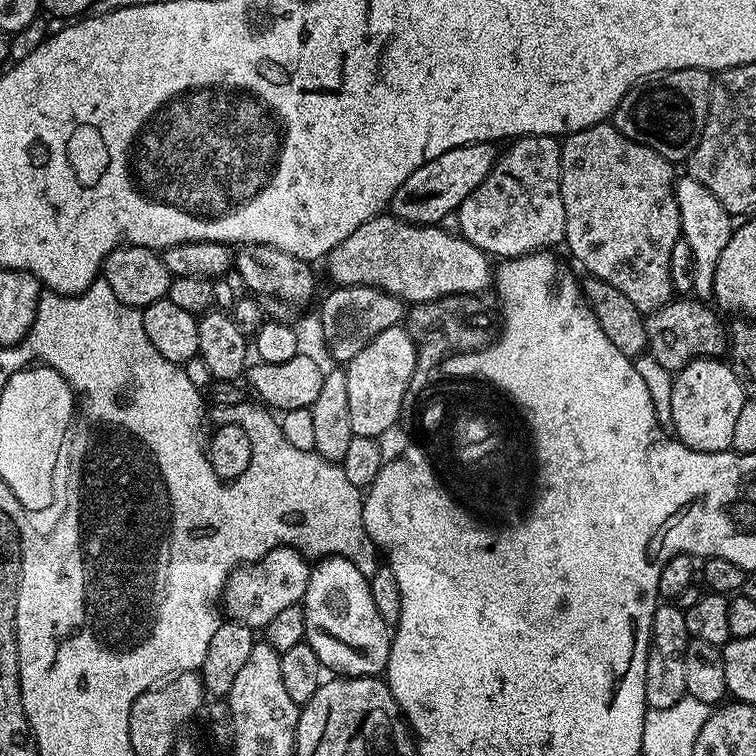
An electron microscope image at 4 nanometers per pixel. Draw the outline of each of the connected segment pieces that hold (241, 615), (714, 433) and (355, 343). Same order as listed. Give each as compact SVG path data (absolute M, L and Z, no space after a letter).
M281 546L270 550L259 560L245 562L233 569L222 587L224 612L229 621L244 624L250 629L263 629L286 606L294 606L303 601L308 585L310 564L296 549Z
M701 358L690 362L675 373L672 381L671 427L677 441L695 452L729 451L734 438L734 425L745 399L744 388L731 363L720 358Z
M336 286L320 304L320 328L323 347L336 362L353 360L382 330L397 327L405 319L406 308L399 296L391 296L366 286Z

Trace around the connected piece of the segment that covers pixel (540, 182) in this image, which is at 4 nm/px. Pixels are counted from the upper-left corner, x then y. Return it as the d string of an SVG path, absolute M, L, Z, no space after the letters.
M522 136L513 139L505 147L509 148L497 155L496 164L484 181L461 202L454 216L454 220L460 223L459 235L492 258L508 258L513 254L524 254L529 250L561 243L566 230L566 210L562 206L560 189L560 145L561 141L554 136Z

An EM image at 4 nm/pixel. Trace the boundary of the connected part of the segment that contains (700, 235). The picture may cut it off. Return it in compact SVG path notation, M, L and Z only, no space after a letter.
M682 178L676 182L674 187L676 201L680 206L682 238L692 251L692 261L694 262L694 274L691 277L692 286L695 295L701 301L708 302L714 296L712 288L715 286L714 276L718 258L722 254L722 250L726 250L726 242L730 242L734 231L733 217L722 206L722 202L718 202L718 198L714 198L714 194L710 194L710 190L706 190L706 186L702 186L702 182L691 178L685 178L685 180Z

